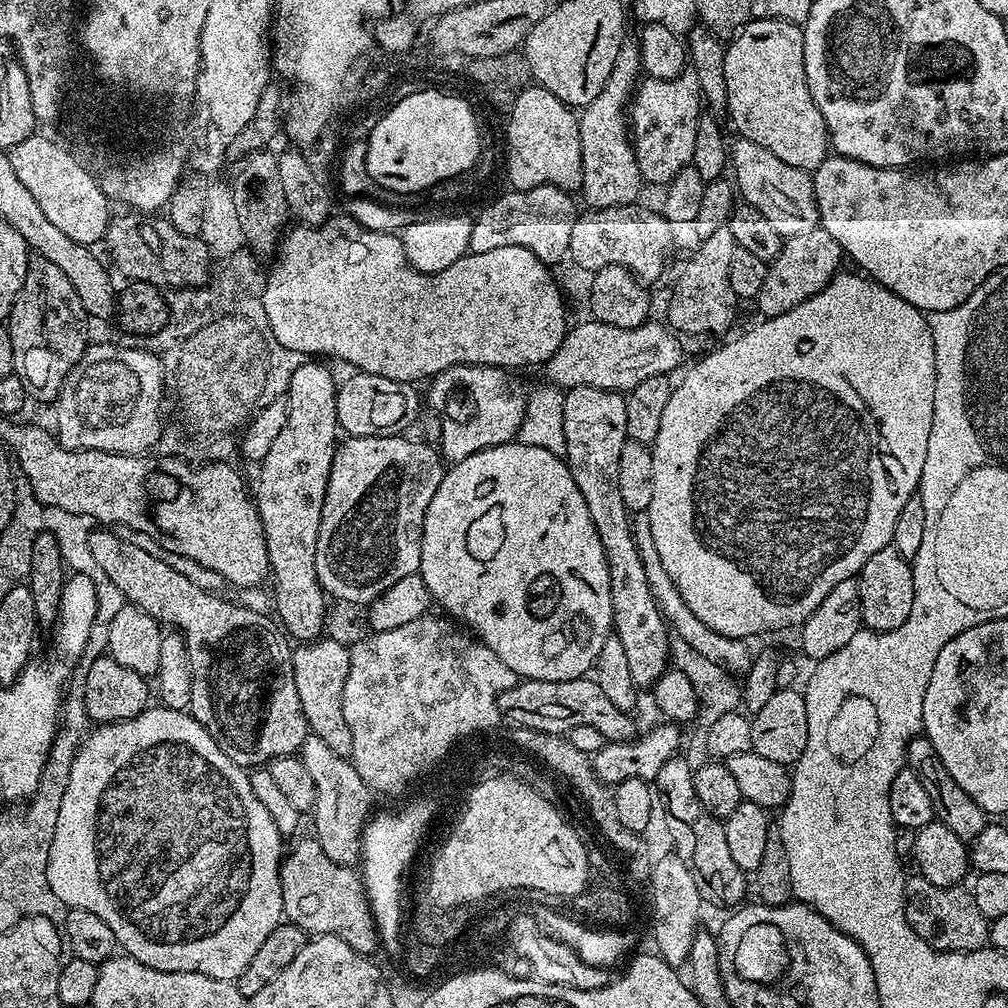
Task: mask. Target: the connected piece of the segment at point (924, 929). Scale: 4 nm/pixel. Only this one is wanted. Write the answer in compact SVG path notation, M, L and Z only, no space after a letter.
M919 874L909 875L904 881L904 913L906 922L914 930L914 934L918 934L922 942L934 946L934 950L939 952L976 952L988 944L990 922L982 914L982 910L978 910L967 887L934 886L934 882L926 882L926 878L922 878Z

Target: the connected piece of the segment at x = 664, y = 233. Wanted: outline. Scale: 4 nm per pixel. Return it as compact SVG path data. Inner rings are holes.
M639 203L624 204L621 208L597 208L577 215L574 230L570 230L568 256L580 268L585 268L588 274L594 274L606 266L622 266L632 273L637 280L649 282L656 280L664 272L664 263L668 260L668 247L672 244L673 225L664 219L659 211L651 212L648 208L640 208Z

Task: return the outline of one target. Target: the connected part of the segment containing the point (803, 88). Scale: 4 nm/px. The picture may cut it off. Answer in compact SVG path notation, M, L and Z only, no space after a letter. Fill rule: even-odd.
M749 19L743 28L731 37L724 49L726 70L726 116L732 119L739 135L750 142L758 142L770 154L790 162L790 166L816 169L830 155L828 127L808 89L804 73L804 33L801 25L785 20Z

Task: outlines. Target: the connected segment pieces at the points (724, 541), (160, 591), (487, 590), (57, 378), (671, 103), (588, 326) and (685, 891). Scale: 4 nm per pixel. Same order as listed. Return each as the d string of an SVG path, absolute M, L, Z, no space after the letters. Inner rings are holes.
M841 271L833 276L831 282L818 294L814 294L809 300L804 300L798 306L794 306L786 314L778 314L761 319L761 324L753 326L749 332L741 334L737 340L732 340L729 344L724 344L721 348L716 348L713 352L708 352L672 389L670 402L666 402L666 411L662 413L662 422L658 426L658 438L651 444L652 461L654 462L654 498L650 498L648 507L648 517L650 518L650 534L654 534L654 546L658 549L658 558L662 558L662 566L666 574L678 586L678 594L682 594L682 602L690 606L694 618L706 622L710 630L718 630L718 634L729 636L732 640L748 640L752 636L760 636L763 632L780 632L783 628L795 629L804 623L805 618L814 614L818 606L822 606L822 598L838 586L838 582L846 582L853 579L870 562L878 550L889 547L892 543L894 526L898 523L898 513L902 506L912 496L917 495L922 478L922 466L926 466L926 446L930 442L930 426L934 422L934 382L936 381L936 359L934 358L934 338L928 325L928 318L925 313L918 311L910 302L898 298L890 290L886 290L875 280L855 271Z
M112 530L100 531L104 532L93 531L88 538L88 549L95 567L104 571L105 578L125 596L123 599L127 603L136 605L143 612L168 612L168 620L172 623L169 625L175 626L182 633L192 675L188 703L190 715L214 737L220 749L245 770L267 765L279 756L299 753L300 747L310 735L310 729L304 717L302 702L298 698L298 686L294 686L294 648L278 627L277 621L271 615L263 616L252 608L231 604L207 592L209 589L205 585L195 584L166 562L132 545L123 535L115 536Z
M509 442L487 448L478 454L470 454L470 458L455 461L445 471L434 498L430 498L430 506L426 510L420 541L422 542L422 554L420 555L418 575L426 582L426 590L430 590L433 601L437 605L441 604L445 608L443 611L449 617L459 621L461 625L469 624L469 626L464 626L471 629L475 639L490 650L494 650L494 654L498 654L498 658L502 658L502 662L506 662L506 666L510 666L510 670L514 670L517 677L525 680L562 682L563 680L579 680L587 677L593 671L598 658L598 650L602 650L602 642L606 642L606 638L613 635L614 632L612 599L610 598L610 570L606 566L602 538L598 538L598 530L594 530L594 521L590 518L590 510L586 510L586 502L578 491L578 486L570 474L568 465L559 455L538 446Z
M35 254L29 255L26 278L22 282L22 290L18 290L6 327L10 346L13 347L12 371L27 386L28 395L33 401L55 401L68 381L70 370L74 370L74 366L84 359L84 349L90 343L90 337L84 333L84 320L86 313L78 294L74 294L74 286L70 286L70 278L66 278L66 274L62 274L54 262Z
M683 70L672 78L641 79L632 94L626 120L630 125L630 143L636 156L641 181L667 185L691 165L702 97L698 74Z
M591 318L585 320L585 324L573 323L569 327L558 350L554 350L554 354L548 359L546 371L549 378L547 379L561 390L578 386L594 386L602 390L627 394L634 386L638 386L638 382L646 382L646 378L672 374L672 371L684 360L684 348L676 341L677 333L669 328L667 323L649 322L637 328L623 328L603 324L600 320Z
M675 854L658 855L651 861L648 889L652 898L652 936L656 939L655 951L661 960L670 965L680 966L687 961L690 954L690 942L698 928L700 891L694 886L694 878L690 878L690 870Z

